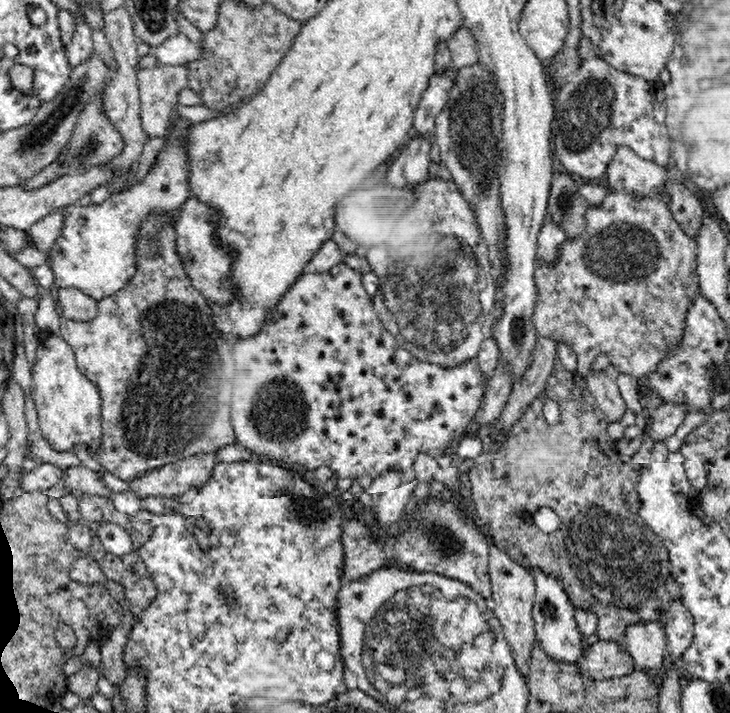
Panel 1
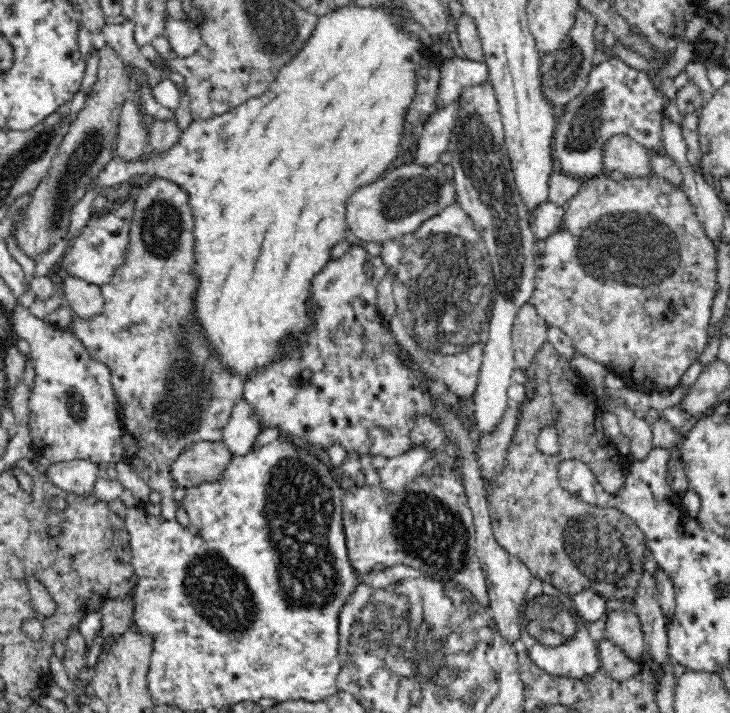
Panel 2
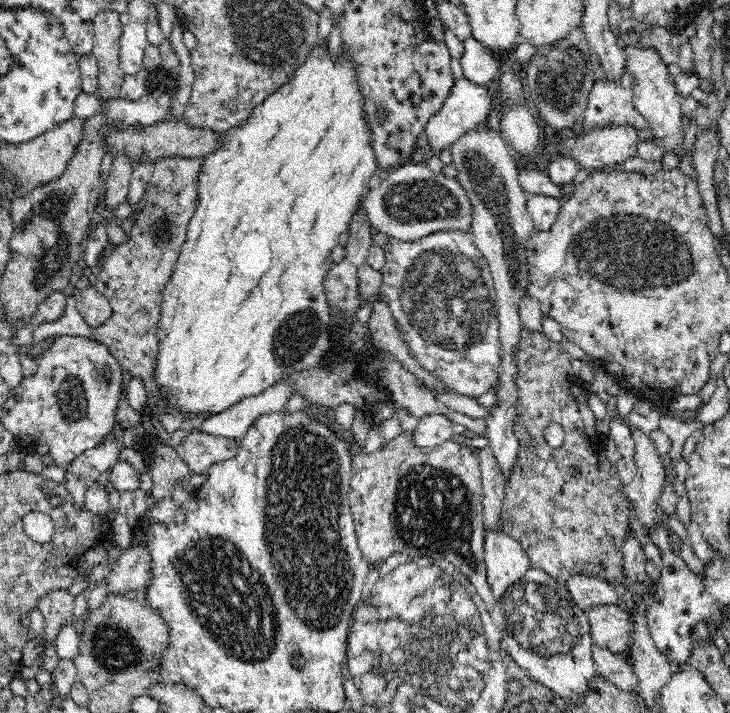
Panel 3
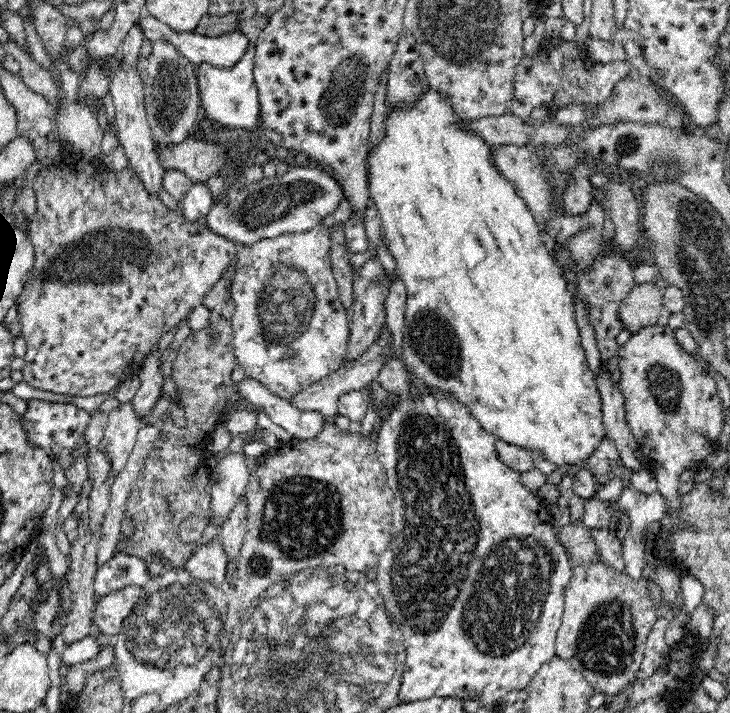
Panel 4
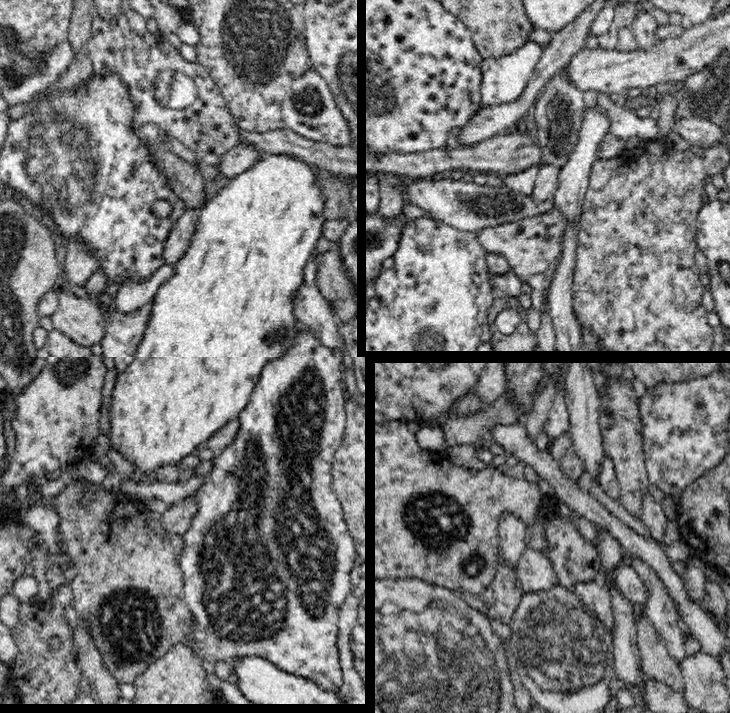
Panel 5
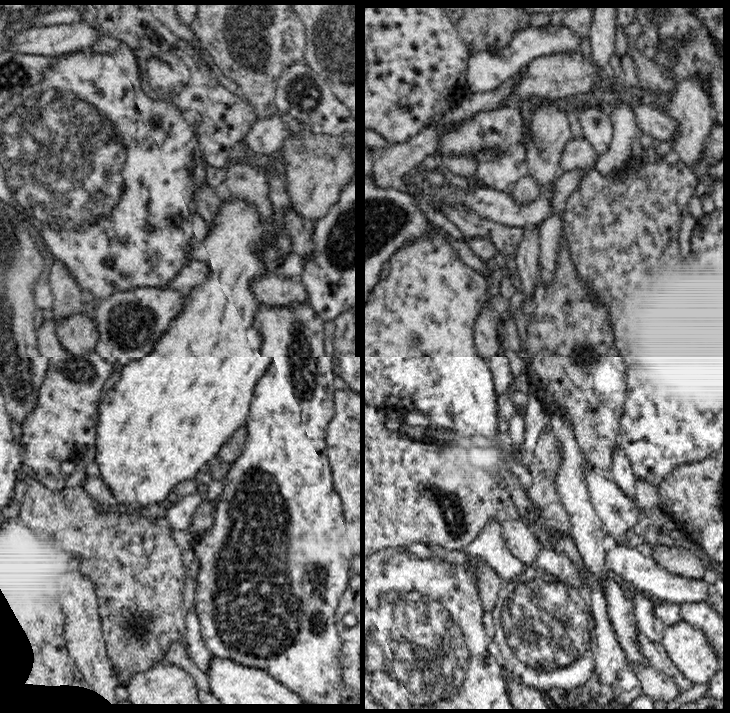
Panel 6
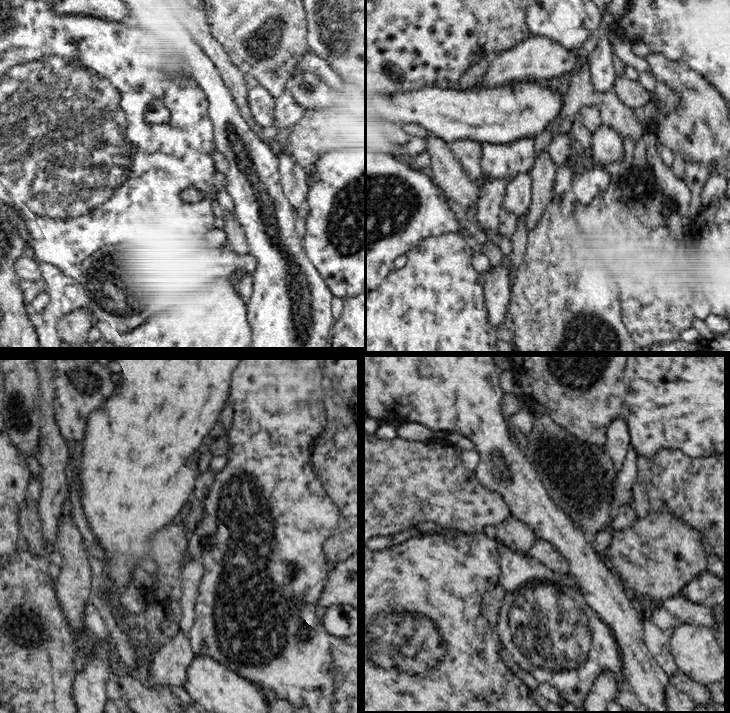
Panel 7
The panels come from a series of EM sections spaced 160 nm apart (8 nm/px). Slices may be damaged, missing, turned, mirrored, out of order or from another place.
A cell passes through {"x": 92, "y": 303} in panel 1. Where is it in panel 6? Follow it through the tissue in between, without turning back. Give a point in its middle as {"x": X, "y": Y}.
{"x": 78, "y": 332}

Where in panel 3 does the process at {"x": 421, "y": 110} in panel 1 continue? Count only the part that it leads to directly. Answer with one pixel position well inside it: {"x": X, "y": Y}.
{"x": 479, "y": 68}

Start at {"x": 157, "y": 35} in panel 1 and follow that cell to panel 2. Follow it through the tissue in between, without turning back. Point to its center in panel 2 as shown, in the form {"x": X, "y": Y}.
{"x": 151, "y": 16}

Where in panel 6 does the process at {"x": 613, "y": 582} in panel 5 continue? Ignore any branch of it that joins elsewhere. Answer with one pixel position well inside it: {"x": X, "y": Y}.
{"x": 644, "y": 572}

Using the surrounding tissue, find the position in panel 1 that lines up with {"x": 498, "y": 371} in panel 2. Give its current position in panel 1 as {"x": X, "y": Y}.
{"x": 489, "y": 371}

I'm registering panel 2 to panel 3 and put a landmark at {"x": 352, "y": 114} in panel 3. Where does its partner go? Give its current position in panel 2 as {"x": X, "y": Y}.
{"x": 357, "y": 112}

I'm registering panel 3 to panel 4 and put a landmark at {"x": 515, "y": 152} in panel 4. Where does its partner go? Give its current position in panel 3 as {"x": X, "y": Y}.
{"x": 208, "y": 162}

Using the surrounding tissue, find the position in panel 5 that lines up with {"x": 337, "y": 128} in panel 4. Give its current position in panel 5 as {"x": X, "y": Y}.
{"x": 389, "y": 135}

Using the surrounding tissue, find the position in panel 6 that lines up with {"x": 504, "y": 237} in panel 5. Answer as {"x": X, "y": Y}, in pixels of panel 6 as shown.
{"x": 493, "y": 237}

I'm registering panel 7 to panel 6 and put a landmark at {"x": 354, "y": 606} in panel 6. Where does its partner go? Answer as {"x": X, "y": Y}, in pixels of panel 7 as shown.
{"x": 332, "y": 595}

